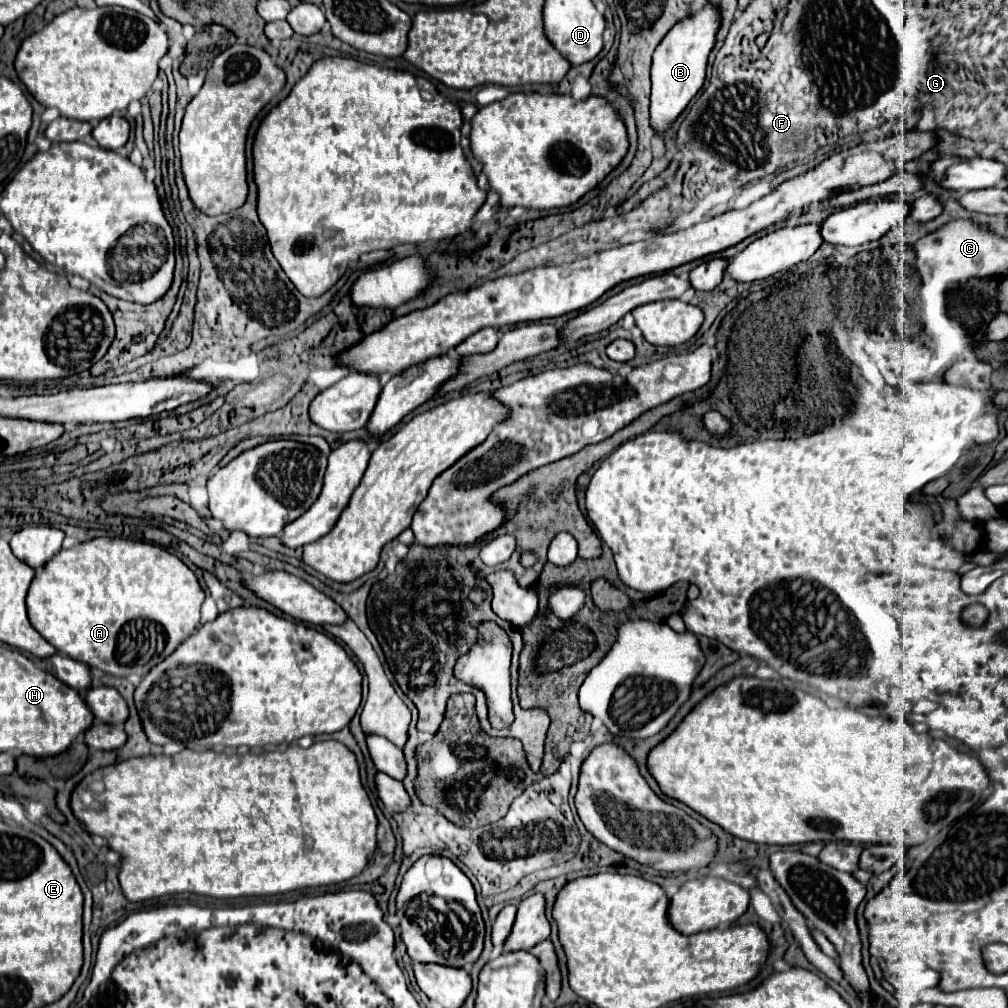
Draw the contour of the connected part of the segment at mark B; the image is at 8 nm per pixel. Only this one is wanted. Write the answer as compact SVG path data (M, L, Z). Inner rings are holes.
M703 5L695 17L689 17L681 25L675 25L655 49L651 65L651 127L655 127L657 141L663 141L665 131L671 129L673 121L685 111L685 107L703 87L707 57L713 49L717 29L719 9L715 9L713 5Z

